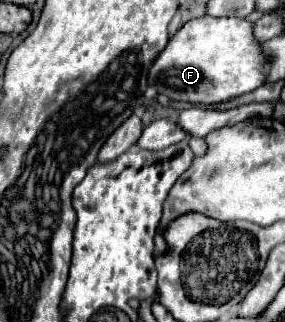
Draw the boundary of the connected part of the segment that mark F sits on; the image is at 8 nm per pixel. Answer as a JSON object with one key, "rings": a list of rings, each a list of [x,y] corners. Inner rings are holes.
{"rings":[[[199,17],[187,21],[179,33],[167,43],[165,51],[159,53],[159,59],[155,59],[151,71],[149,71],[149,85],[159,91],[159,95],[169,97],[171,101],[183,101],[183,103],[225,103],[235,97],[241,97],[245,93],[255,91],[257,87],[265,85],[269,77],[269,57],[263,53],[261,41],[255,39],[253,23],[243,17]]]}

